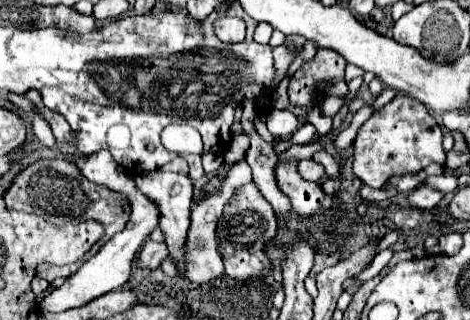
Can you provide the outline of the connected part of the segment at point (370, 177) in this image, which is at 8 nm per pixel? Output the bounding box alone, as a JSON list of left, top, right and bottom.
[353,93,445,187]

